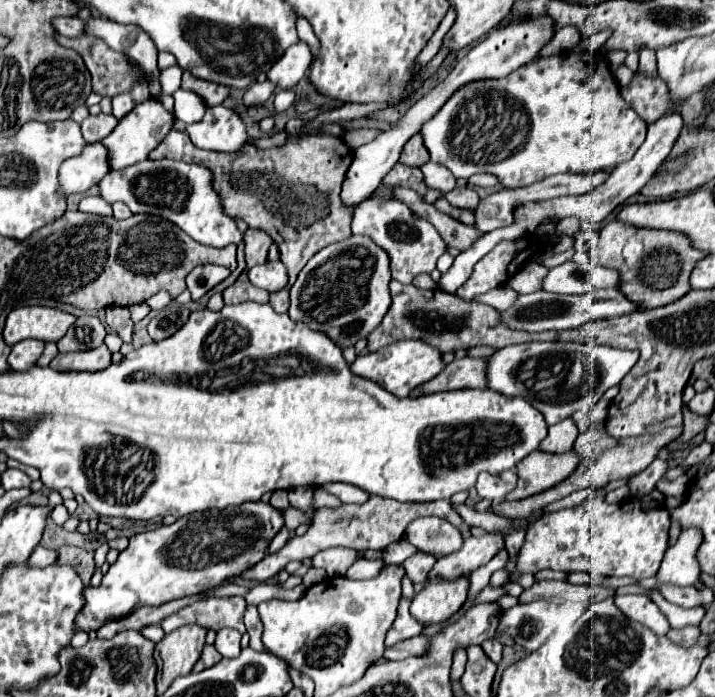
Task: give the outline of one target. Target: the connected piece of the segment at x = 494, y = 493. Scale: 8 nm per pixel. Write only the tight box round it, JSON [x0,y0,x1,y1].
[477,471,517,501]

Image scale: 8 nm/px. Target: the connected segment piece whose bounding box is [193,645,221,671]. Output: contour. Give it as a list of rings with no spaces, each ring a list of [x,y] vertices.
[[[205,645],[199,661],[197,661],[195,667],[193,667],[193,671],[203,671],[203,669],[207,669],[207,667],[219,663],[219,661],[221,661],[221,653],[219,653],[213,645]]]

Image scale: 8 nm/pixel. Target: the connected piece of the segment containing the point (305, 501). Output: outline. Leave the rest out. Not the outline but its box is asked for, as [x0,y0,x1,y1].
[289,487,313,511]

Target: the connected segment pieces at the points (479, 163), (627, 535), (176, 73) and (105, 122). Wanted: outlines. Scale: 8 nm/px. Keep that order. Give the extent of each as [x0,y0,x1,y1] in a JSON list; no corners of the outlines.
[[417,47,647,189],[515,495,669,579],[161,65,183,93],[81,115,117,143]]

